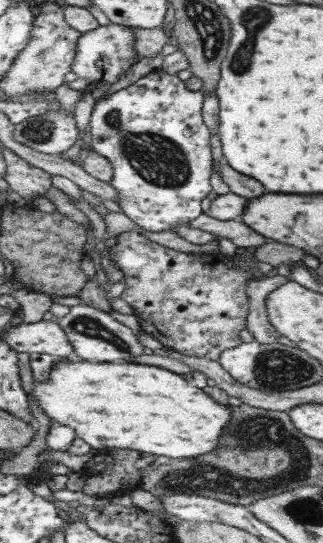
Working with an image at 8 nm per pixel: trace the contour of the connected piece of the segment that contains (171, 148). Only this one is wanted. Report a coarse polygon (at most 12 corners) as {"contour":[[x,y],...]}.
{"contour":[[162,68],[97,101],[90,147],[153,232],[213,192],[206,96]]}

